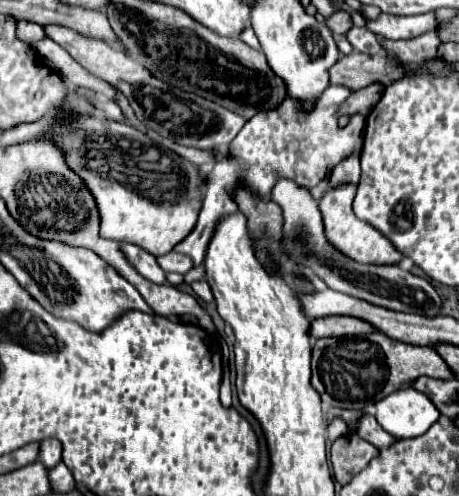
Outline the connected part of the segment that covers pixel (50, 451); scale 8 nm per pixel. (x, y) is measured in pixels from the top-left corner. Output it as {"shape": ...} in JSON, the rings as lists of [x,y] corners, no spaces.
{"shape":[[[54,438],[42,440],[40,460],[42,460],[42,464],[58,464],[62,460],[62,444],[58,444],[58,440],[54,440]]]}

